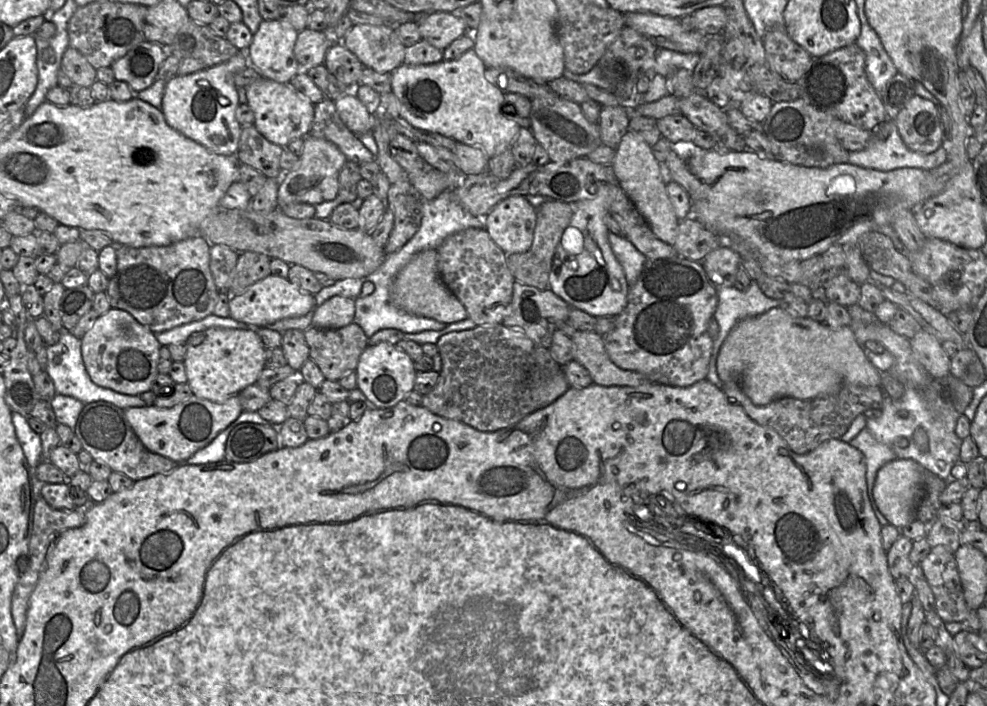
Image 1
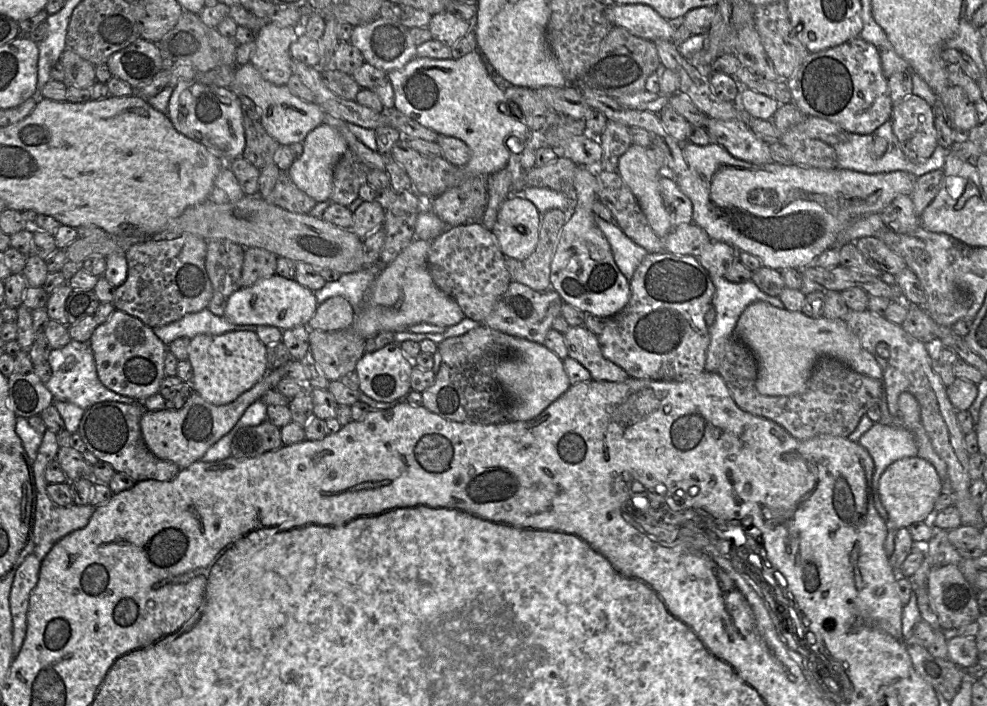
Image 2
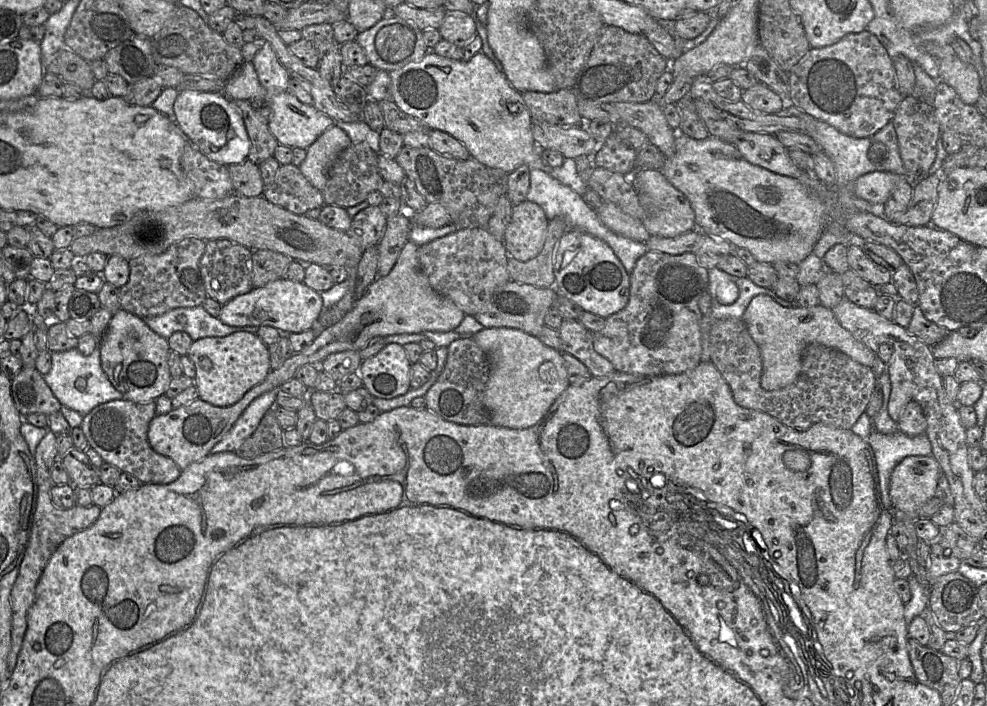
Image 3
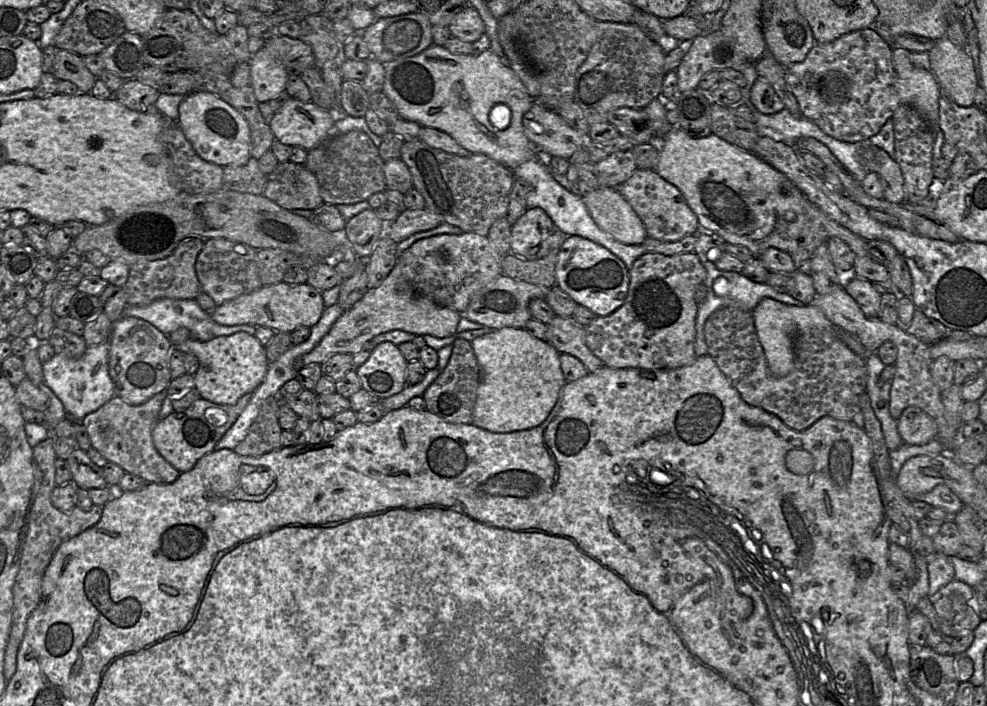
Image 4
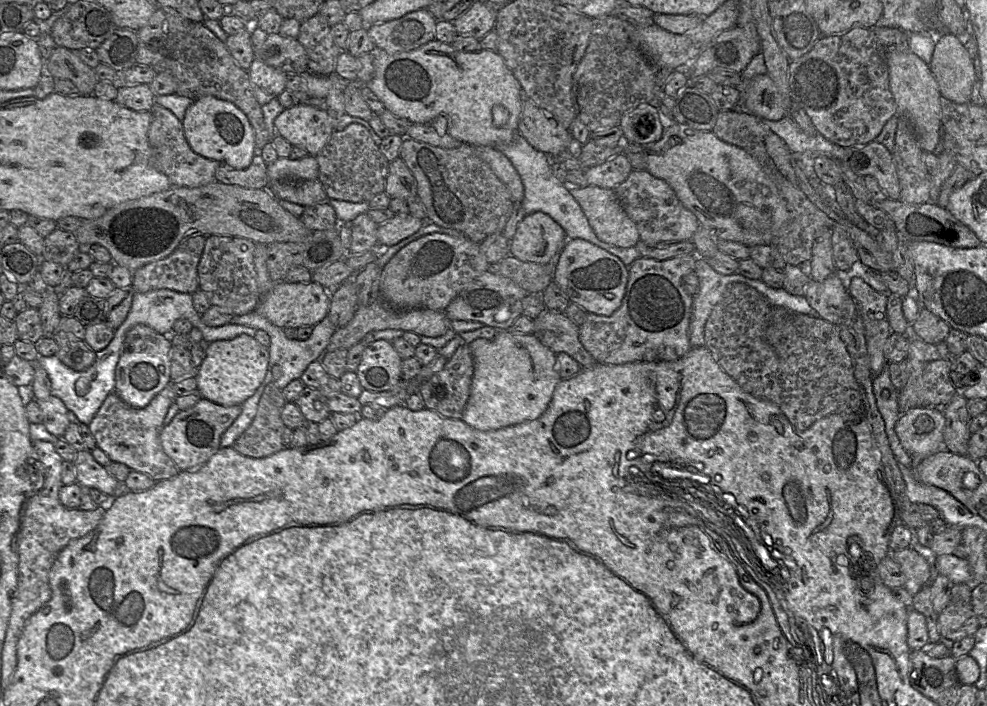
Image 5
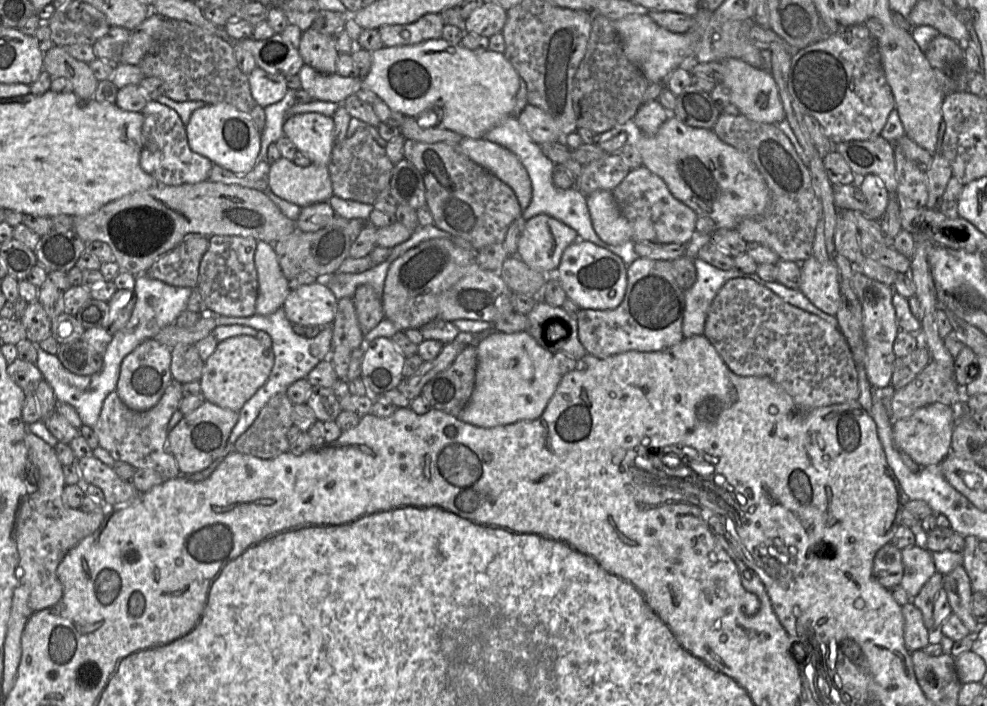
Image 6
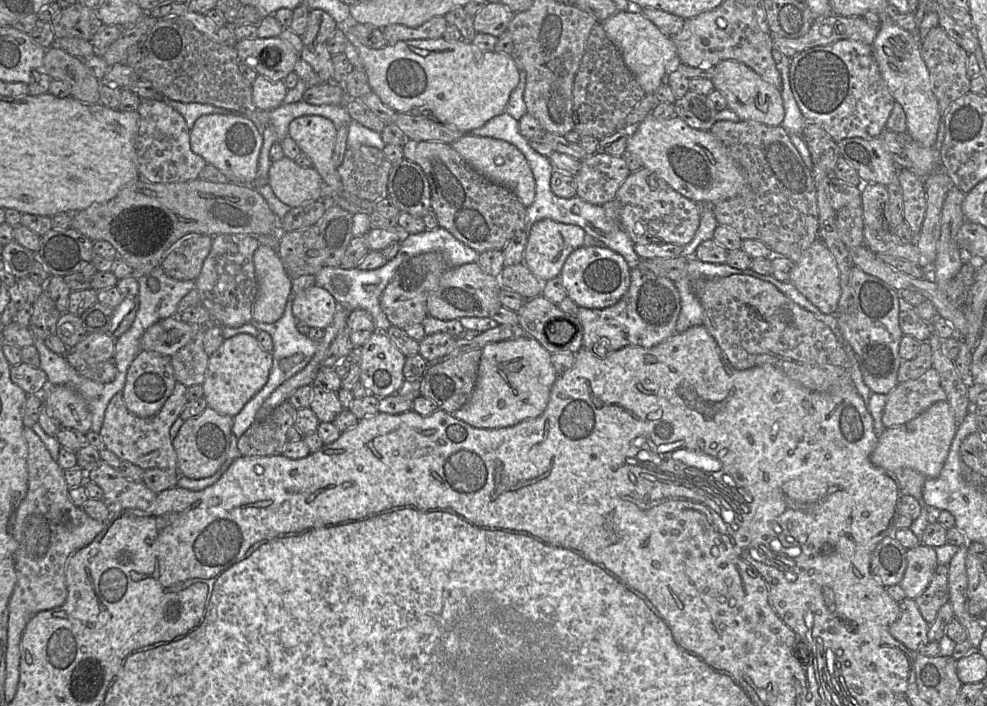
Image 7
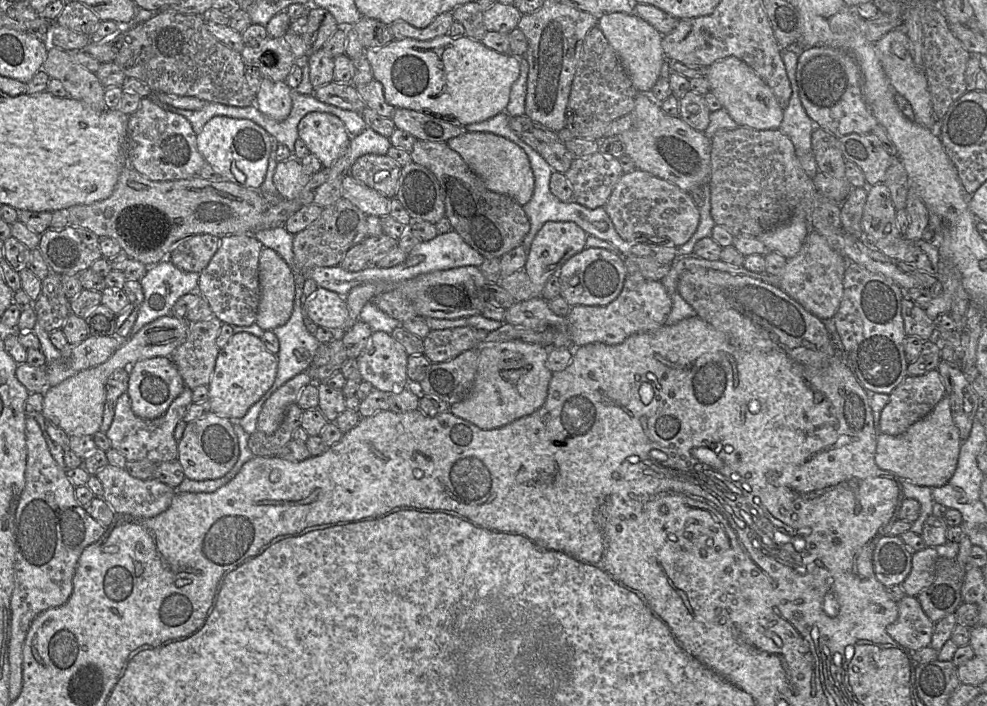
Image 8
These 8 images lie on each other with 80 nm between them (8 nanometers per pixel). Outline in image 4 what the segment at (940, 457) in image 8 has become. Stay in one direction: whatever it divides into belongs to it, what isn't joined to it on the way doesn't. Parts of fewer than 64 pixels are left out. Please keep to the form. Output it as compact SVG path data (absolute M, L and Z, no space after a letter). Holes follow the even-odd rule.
M909 406L898 419L898 432L904 443L924 445L936 438L938 427L935 420L922 409Z

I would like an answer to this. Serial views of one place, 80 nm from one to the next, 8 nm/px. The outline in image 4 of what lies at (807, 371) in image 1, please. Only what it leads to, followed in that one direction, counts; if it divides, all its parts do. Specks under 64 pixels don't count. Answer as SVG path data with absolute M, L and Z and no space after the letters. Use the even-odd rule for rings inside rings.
M763 298L752 311L754 325L758 339L763 347L767 361L767 366L775 377L785 377L794 369L793 337L796 333L811 328L835 331L845 345L860 357L865 357L872 353L867 353L859 338L848 332L837 329L824 313L813 304L804 306L791 306L771 298Z

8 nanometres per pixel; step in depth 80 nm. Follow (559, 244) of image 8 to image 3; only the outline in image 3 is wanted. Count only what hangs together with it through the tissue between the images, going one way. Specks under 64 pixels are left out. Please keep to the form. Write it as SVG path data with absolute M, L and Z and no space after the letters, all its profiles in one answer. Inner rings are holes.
M525 200L512 207L503 243L511 256L526 262L535 258L542 250L549 219L536 203Z

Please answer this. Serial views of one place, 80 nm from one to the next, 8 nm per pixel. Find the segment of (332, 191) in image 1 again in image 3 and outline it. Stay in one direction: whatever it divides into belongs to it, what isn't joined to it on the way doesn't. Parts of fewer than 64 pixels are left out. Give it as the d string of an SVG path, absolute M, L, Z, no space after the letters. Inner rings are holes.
M334 124L306 149L306 157L298 166L299 170L316 189L322 191L333 162L351 144L346 132Z

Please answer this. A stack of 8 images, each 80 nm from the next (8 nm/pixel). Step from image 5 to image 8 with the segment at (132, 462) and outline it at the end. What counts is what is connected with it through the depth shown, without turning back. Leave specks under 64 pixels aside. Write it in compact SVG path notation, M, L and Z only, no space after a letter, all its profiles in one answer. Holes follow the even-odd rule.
M185 385L183 391L173 400L167 411L154 419L142 419L134 414L128 393L124 392L116 401L113 421L105 433L111 447L126 458L127 461L148 460L160 464L178 457L177 441L174 430L179 421L183 420L192 401L192 390Z

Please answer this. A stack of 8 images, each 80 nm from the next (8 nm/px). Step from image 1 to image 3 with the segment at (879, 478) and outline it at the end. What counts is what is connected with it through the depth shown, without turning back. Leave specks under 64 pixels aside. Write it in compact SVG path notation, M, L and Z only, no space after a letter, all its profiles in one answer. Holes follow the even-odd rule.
M907 456L892 471L890 498L893 507L917 520L921 508L935 497L942 474L933 456Z

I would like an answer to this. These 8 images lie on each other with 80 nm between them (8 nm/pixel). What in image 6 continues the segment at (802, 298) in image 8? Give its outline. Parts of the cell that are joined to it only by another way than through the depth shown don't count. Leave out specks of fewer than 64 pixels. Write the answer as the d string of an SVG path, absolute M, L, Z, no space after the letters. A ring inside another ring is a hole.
M811 256L800 266L799 290L819 310L835 316L840 306L838 269L835 263L819 262Z

